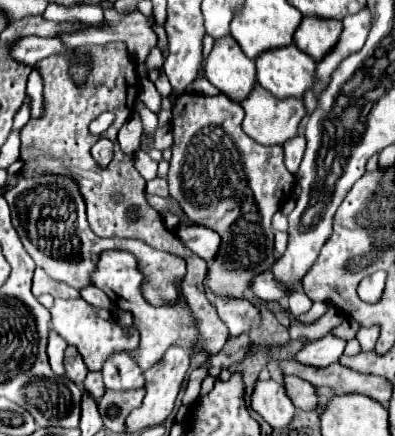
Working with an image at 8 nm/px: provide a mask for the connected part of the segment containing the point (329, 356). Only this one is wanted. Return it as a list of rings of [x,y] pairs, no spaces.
[[[324,336],[320,340],[304,344],[304,348],[300,352],[296,352],[294,358],[300,364],[308,364],[314,368],[326,368],[326,366],[338,362],[338,358],[344,352],[344,346],[346,346],[346,340],[340,340],[336,336]]]

